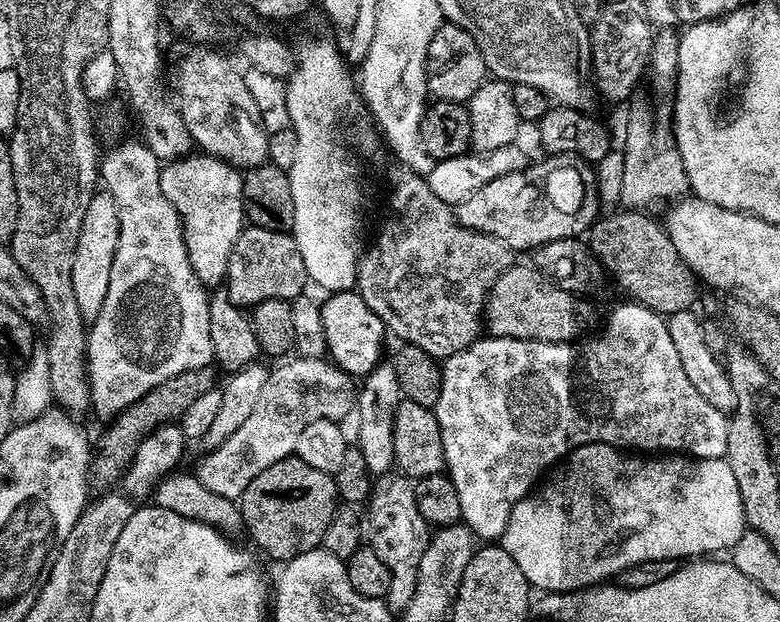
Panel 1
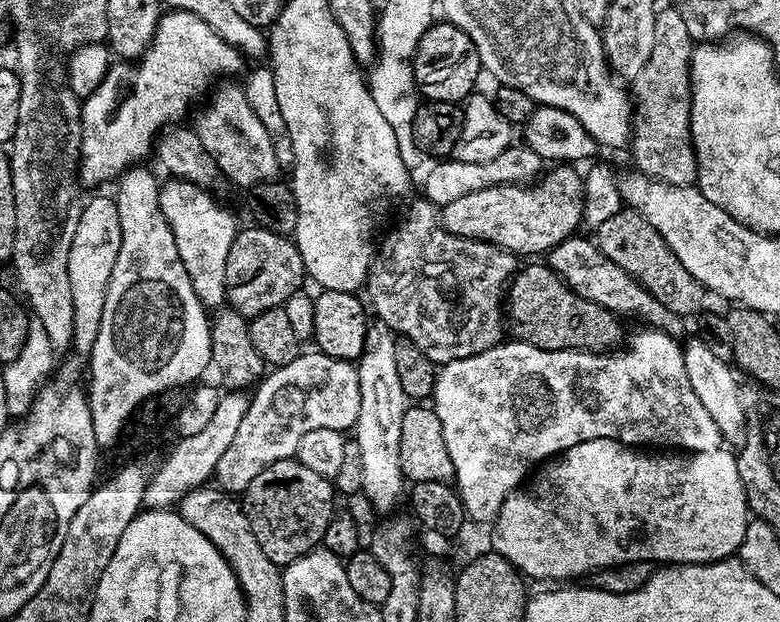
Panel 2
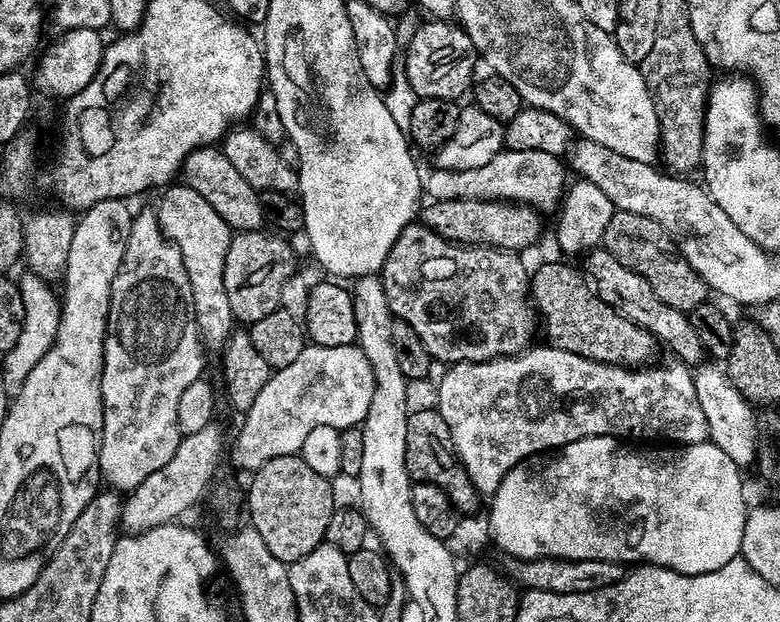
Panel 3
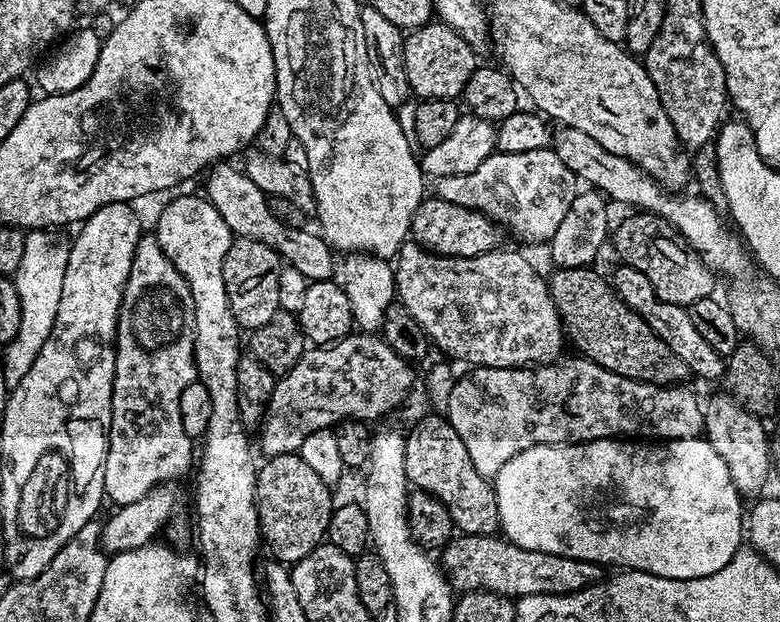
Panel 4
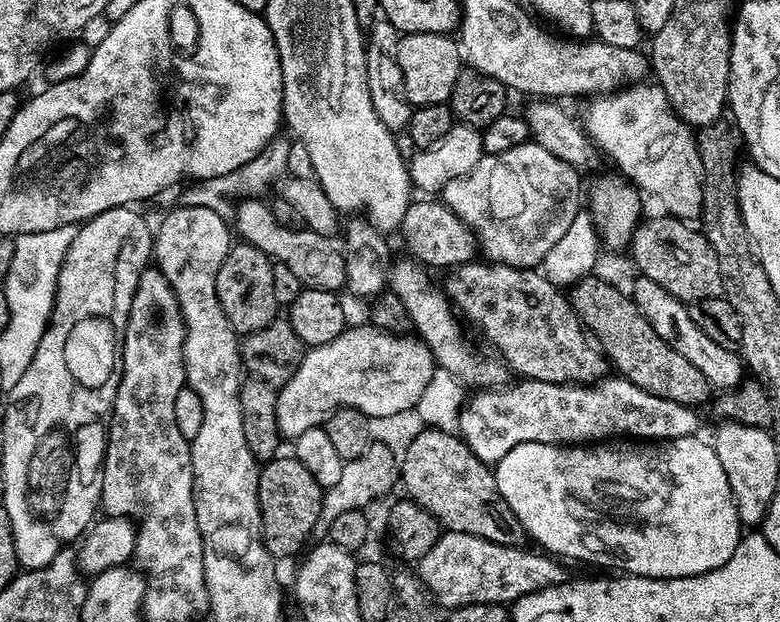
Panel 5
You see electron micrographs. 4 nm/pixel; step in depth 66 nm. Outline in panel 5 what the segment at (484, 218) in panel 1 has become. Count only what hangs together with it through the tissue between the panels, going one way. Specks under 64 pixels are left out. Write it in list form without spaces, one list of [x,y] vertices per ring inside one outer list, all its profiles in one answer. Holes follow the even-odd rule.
[[[436,198],[413,199],[402,218],[398,232],[399,235],[404,235],[404,244],[408,247],[407,255],[429,269],[455,270],[462,264],[473,263],[478,256],[476,235],[461,222],[458,214],[454,214],[447,204]]]

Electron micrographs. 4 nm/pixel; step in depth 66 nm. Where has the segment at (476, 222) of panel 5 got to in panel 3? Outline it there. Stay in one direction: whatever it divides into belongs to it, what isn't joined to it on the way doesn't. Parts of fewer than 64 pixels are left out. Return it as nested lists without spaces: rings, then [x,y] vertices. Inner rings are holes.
[[[505,150],[490,158],[486,166],[478,166],[478,170],[433,167],[432,173],[423,177],[422,188],[427,195],[429,192],[432,200],[506,200],[513,204],[526,204],[547,214],[565,197],[564,168],[566,172],[566,164],[561,157],[542,150]]]

